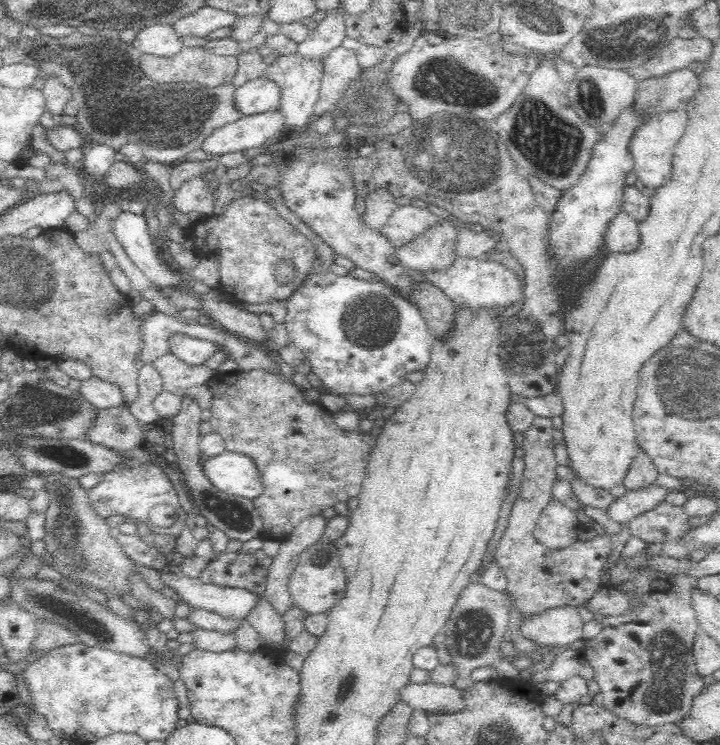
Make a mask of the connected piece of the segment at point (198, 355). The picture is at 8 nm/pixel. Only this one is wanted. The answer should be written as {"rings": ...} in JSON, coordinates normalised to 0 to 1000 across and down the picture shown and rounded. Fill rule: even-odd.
{"rings":[[[244,447],[235,456],[238,472],[253,483],[257,489],[278,490],[283,489],[290,481],[297,478],[299,472],[307,468],[307,464],[299,459],[286,455]]]}

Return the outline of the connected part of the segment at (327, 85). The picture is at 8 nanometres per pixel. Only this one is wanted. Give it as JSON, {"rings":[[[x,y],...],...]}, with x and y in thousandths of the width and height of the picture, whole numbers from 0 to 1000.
{"rings":[[[474,60],[463,64],[451,81],[442,134],[436,140],[435,160],[463,153],[481,129],[485,115],[503,97],[493,68]]]}

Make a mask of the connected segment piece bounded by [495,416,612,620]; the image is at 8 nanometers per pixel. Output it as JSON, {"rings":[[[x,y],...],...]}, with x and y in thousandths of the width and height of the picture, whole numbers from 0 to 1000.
{"rings":[[[744,558],[742,568],[731,577],[729,592],[726,603],[729,604],[729,632],[726,634],[726,646],[724,650],[724,664],[719,667],[713,679],[704,710],[696,722],[690,740],[688,742],[688,752],[690,761],[697,765],[700,773],[704,776],[703,797],[710,803],[711,813],[722,821],[726,832],[736,832],[749,824],[753,824],[763,816],[779,815],[783,812],[804,813],[817,808],[828,793],[832,791],[832,783],[838,779],[836,787],[844,787],[844,776],[839,776],[838,764],[842,758],[844,748],[849,745],[850,734],[847,730],[846,717],[831,718],[821,726],[803,725],[796,728],[792,733],[781,741],[772,741],[746,726],[742,719],[740,709],[746,695],[753,689],[753,685],[768,671],[767,650],[774,643],[774,617],[771,611],[769,591],[769,569],[767,561],[758,558]]]}

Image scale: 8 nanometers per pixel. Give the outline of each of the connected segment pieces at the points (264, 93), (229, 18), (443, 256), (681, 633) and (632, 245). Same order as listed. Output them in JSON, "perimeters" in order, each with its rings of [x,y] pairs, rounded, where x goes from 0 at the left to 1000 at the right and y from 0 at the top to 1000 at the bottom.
{"perimeters":[[[[368,99],[342,107],[326,123],[326,138],[338,156],[386,148],[392,132],[389,114]]],[[[281,7],[268,19],[247,27],[242,32],[242,39],[251,50],[258,47],[285,50],[303,38],[324,35],[331,24],[325,16],[306,15]]],[[[606,291],[606,298],[597,301],[589,311],[575,317],[575,322],[551,332],[551,345],[560,358],[575,361],[619,360],[629,349],[628,336],[633,328],[636,309],[628,301],[628,295]]],[[[892,769],[876,774],[885,785],[881,793],[893,797],[896,815],[888,823],[846,827],[835,832],[833,851],[822,859],[808,862],[814,883],[826,899],[826,913],[835,923],[836,949],[847,954],[856,965],[875,970],[878,976],[906,977],[917,973],[939,973],[956,958],[963,937],[978,923],[975,906],[967,899],[963,885],[963,858],[971,838],[958,807],[958,776],[950,773],[906,773]]],[[[864,282],[847,301],[840,321],[847,340],[863,342],[883,338],[890,329],[888,298]]]]}

